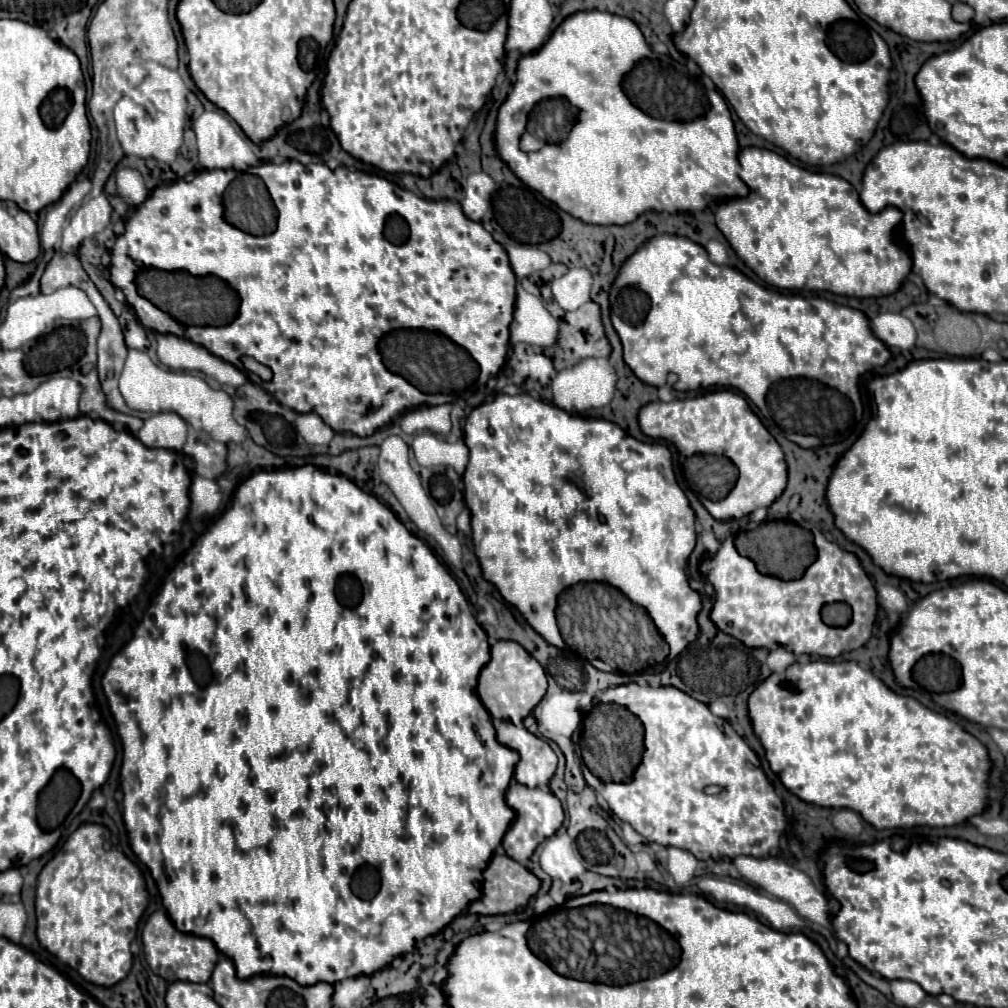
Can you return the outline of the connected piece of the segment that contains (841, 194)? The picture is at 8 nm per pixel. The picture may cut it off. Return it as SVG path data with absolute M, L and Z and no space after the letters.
M741 148L739 164L739 176L749 186L749 196L717 204L713 210L715 224L737 256L763 282L785 290L827 290L855 298L887 296L901 286L911 270L911 258L909 252L893 240L893 230L901 224L901 212L897 208L871 214L865 210L857 190L847 180L835 174L809 172L767 148Z

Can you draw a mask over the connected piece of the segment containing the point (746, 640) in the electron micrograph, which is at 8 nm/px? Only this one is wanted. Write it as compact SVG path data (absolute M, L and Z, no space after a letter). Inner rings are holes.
M819 528L812 529L812 533L817 560L799 580L785 582L773 576L761 576L749 558L737 554L731 536L721 542L715 556L705 556L699 564L699 572L715 590L715 602L711 608L713 624L749 648L773 650L781 646L793 654L827 658L861 648L871 638L877 614L875 588L853 554L843 552L835 542L829 542ZM825 602L847 602L853 608L851 622L843 628L823 624L819 612Z

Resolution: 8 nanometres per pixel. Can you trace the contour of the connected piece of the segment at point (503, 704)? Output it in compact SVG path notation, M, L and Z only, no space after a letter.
M499 640L491 648L491 660L479 674L477 694L493 718L509 720L515 726L521 726L523 718L539 704L545 690L545 670L537 664L537 660L533 660L533 656L529 656L529 652L525 652L525 648L511 640Z

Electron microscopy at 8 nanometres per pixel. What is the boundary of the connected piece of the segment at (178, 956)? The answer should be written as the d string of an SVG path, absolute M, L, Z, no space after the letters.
M157 910L147 918L141 938L143 938L143 950L145 950L145 958L147 958L149 968L155 974L159 974L161 978L165 978L167 982L177 982L177 980L209 982L211 972L215 968L215 962L219 958L219 952L209 938L179 932L163 910Z

